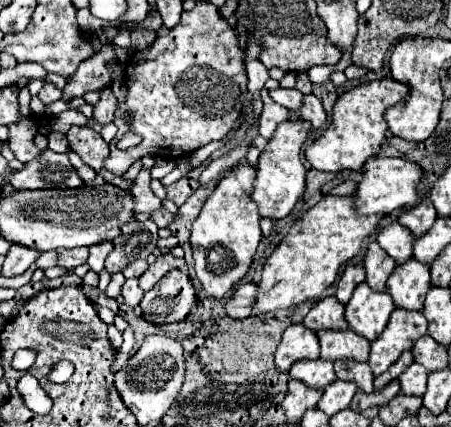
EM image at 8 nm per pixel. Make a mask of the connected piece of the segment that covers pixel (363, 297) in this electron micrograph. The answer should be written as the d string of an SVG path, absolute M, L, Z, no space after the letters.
M361 282L345 306L345 320L353 332L373 342L385 330L393 310L395 306L387 292L373 292Z

